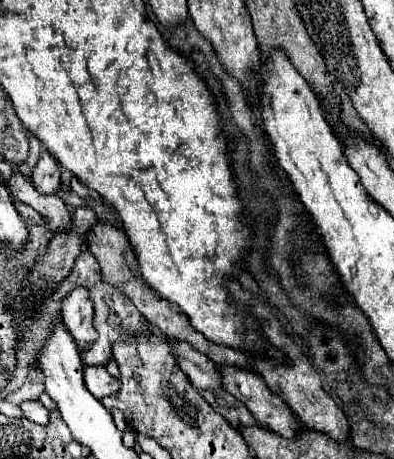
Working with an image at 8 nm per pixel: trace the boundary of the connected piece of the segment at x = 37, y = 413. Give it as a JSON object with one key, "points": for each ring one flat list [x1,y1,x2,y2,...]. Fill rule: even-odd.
{"points":[[31,399,31,401,23,401,19,403,19,409,23,411,23,415,33,421,33,423,39,423,39,425,47,425,49,421,49,411,43,407,41,401,37,399]]}

